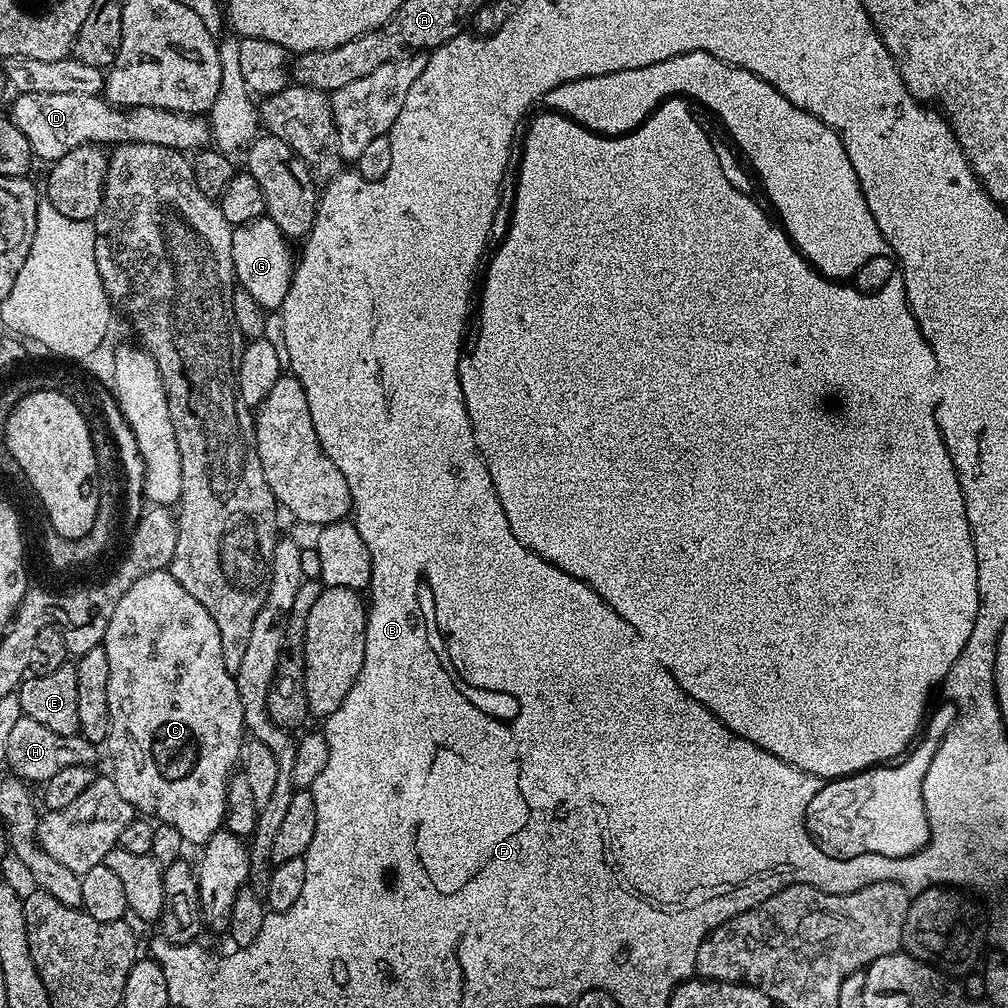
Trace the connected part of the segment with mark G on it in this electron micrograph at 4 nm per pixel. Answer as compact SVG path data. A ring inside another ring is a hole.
M240 226L232 234L232 271L234 280L245 288L264 309L279 309L284 303L286 294L292 288L294 271L294 248L284 237L282 230L274 226ZM292 248L293 252L292 252Z

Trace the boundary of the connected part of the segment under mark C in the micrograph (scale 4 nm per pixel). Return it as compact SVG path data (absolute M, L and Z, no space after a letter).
M171 571L145 574L122 594L118 607L114 609L114 618L110 618L110 626L106 626L103 648L106 650L106 659L110 662L110 679L106 681L106 702L110 702L110 734L106 741L106 748L112 751L112 772L110 779L114 786L118 786L118 794L134 806L137 813L151 818L161 824L174 826L178 834L189 845L202 846L215 832L221 831L226 812L226 790L228 779L232 777L234 769L242 756L242 749L246 743L246 729L242 714L242 698L238 698L238 686L233 673L226 670L226 662L222 662L222 638L218 638L218 626L214 626L214 618L210 618L210 610L193 598L172 576Z

